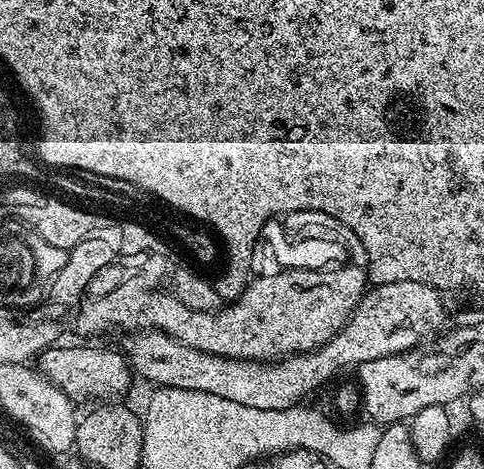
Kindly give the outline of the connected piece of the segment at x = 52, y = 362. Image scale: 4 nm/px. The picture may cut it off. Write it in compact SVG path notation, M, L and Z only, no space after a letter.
M47 348L37 357L37 367L53 386L57 386L73 402L111 402L133 381L133 373L122 351L111 348Z

